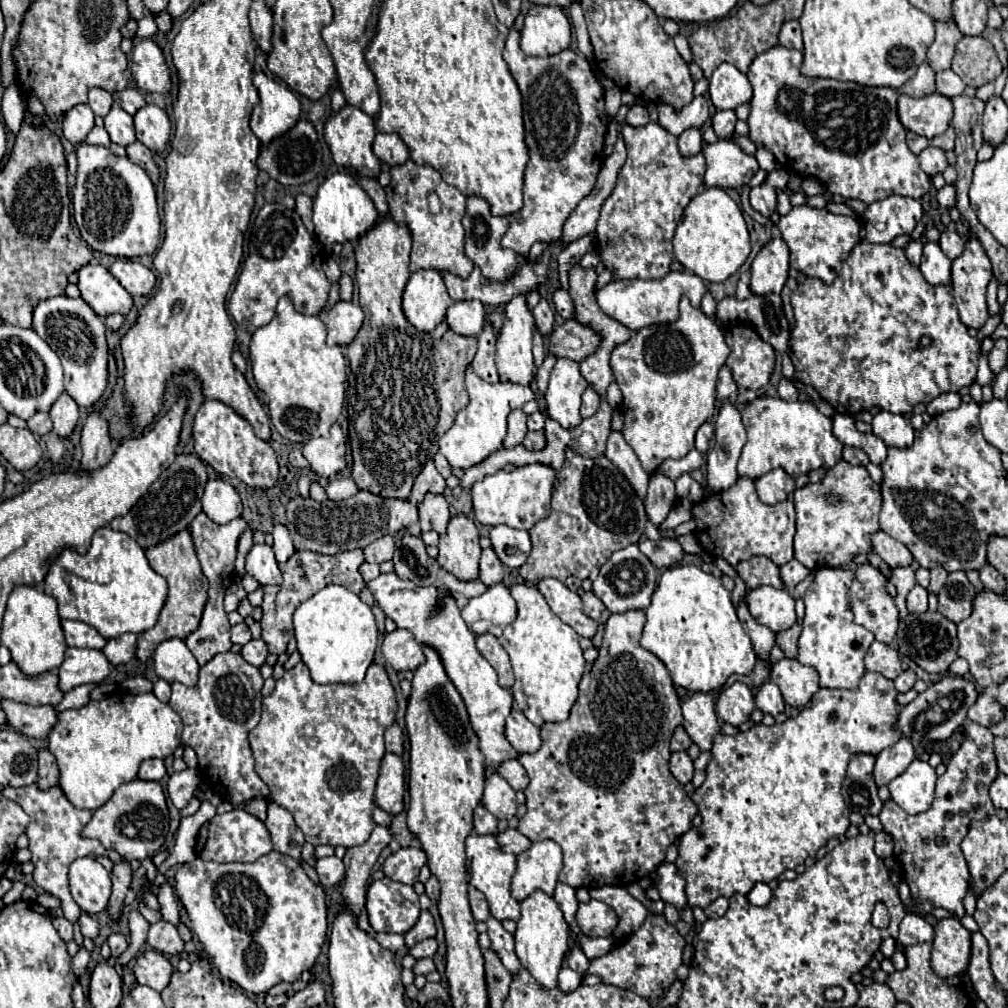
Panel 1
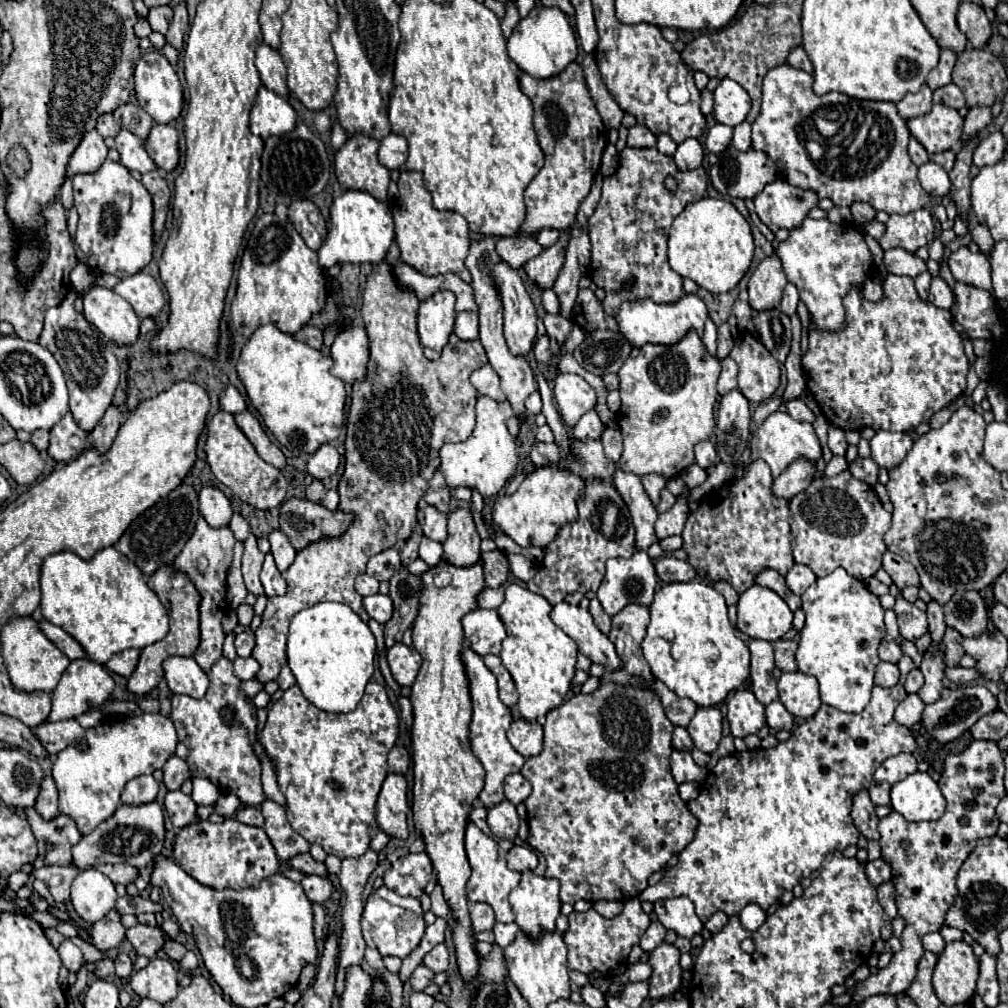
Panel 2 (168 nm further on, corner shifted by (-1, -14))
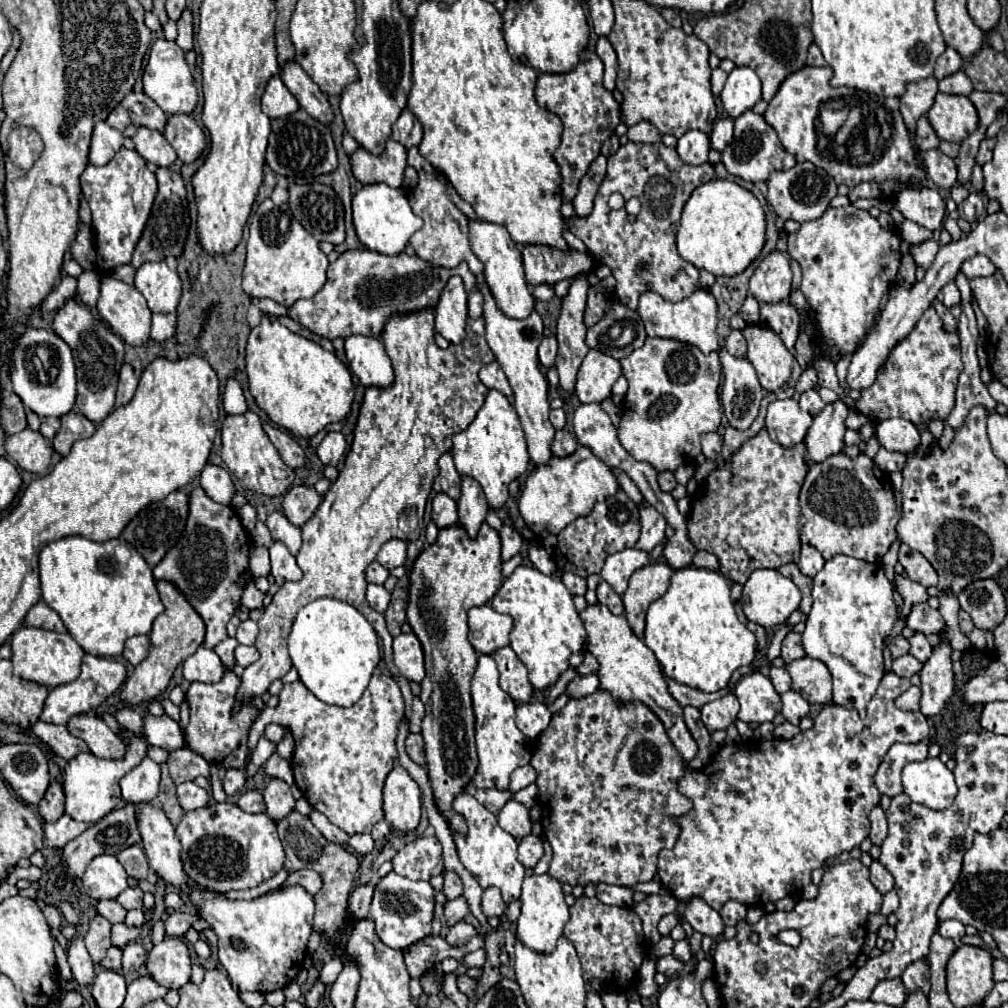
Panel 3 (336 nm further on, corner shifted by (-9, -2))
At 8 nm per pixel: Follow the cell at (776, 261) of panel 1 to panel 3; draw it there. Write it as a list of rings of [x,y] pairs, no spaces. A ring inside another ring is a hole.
[[[772,251],[750,277],[750,295],[760,303],[780,303],[790,299],[790,259],[786,253]]]

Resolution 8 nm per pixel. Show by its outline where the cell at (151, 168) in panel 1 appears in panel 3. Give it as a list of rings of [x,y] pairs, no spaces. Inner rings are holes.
[[[160,167],[156,171],[158,179],[158,195],[152,205],[150,219],[144,227],[144,233],[140,241],[136,243],[134,255],[132,255],[132,265],[138,269],[146,261],[164,261],[166,257],[174,255],[180,257],[184,251],[184,241],[188,237],[190,229],[190,217],[188,217],[188,201],[186,201],[186,187],[178,171],[172,171],[168,167]]]

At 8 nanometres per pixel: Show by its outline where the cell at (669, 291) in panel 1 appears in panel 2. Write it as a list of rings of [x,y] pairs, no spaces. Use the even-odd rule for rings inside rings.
[[[686,293],[682,295],[676,303],[654,303],[652,299],[634,299],[634,301],[624,301],[616,313],[616,321],[620,327],[620,333],[626,335],[626,339],[634,347],[642,347],[644,343],[660,343],[660,345],[674,345],[678,343],[688,329],[696,329],[698,335],[704,331],[704,321],[708,317],[708,309],[702,303],[698,295]]]

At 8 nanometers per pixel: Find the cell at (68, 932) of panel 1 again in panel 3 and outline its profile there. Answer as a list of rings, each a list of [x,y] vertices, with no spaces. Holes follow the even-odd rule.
[[[74,937],[70,941],[70,947],[68,947],[68,965],[72,969],[72,979],[78,985],[88,987],[94,981],[96,969],[92,965],[92,959],[90,959],[86,947],[84,947],[84,939]]]

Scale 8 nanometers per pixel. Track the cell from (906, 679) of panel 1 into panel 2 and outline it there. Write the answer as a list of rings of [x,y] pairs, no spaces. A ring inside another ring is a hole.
[[[912,669],[912,671],[908,673],[908,677],[906,677],[906,683],[904,683],[906,693],[910,693],[910,695],[912,695],[912,693],[918,693],[922,685],[924,685],[924,677],[922,677],[920,669]]]

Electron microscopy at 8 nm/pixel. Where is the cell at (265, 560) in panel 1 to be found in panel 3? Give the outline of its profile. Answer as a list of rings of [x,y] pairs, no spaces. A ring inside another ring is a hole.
[[[274,541],[274,545],[270,547],[270,561],[272,561],[272,575],[278,585],[302,579],[302,569],[298,567],[294,555],[290,555],[284,543]]]

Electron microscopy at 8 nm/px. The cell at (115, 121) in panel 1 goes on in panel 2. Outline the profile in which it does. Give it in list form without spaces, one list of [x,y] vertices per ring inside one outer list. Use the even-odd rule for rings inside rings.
[[[120,129],[120,133],[116,135],[116,151],[120,153],[120,163],[130,171],[148,173],[156,169],[154,161],[148,157],[144,149],[144,141],[132,135],[128,129]]]

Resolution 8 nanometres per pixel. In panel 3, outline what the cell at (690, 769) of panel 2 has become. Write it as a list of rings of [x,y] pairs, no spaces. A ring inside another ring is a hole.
[[[598,603],[598,605],[586,607],[580,613],[580,619],[582,619],[586,633],[588,633],[588,651],[598,659],[598,665],[600,665],[600,669],[596,673],[600,679],[600,689],[608,691],[616,703],[640,701],[646,707],[650,707],[656,713],[656,717],[662,721],[670,741],[680,751],[684,761],[688,763],[690,759],[694,759],[694,755],[698,753],[698,745],[692,739],[692,735],[684,723],[682,707],[670,695],[668,685],[666,685],[666,677],[662,673],[662,667],[660,667],[656,655],[644,645],[644,641],[640,641],[634,635],[626,617],[624,615],[612,615],[606,605]]]

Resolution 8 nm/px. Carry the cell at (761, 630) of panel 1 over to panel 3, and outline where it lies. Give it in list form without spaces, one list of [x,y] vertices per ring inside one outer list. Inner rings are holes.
[[[772,667],[770,669],[770,681],[772,681],[772,685],[774,685],[774,689],[782,695],[782,693],[786,693],[788,689],[790,689],[790,683],[792,683],[792,679],[790,679],[790,675],[788,675],[788,671],[784,669],[784,667]]]

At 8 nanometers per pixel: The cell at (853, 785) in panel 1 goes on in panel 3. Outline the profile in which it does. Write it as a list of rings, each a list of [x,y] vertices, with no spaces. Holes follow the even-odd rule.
[[[874,807],[872,813],[870,813],[870,823],[872,823],[872,829],[870,829],[870,841],[874,845],[880,845],[884,839],[886,839],[886,831],[888,831],[888,821],[886,821],[886,815],[882,811],[882,807]]]

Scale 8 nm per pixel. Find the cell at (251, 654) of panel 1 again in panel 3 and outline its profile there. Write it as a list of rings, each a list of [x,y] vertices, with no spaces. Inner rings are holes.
[[[238,645],[238,647],[234,649],[234,659],[236,659],[236,663],[238,663],[238,665],[242,665],[242,667],[248,667],[248,665],[250,665],[250,663],[254,663],[258,657],[260,657],[260,653],[258,653],[258,649],[256,649],[256,647]]]

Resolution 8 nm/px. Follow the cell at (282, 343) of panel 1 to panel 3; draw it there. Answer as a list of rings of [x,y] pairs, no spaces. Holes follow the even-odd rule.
[[[262,317],[262,323],[250,331],[246,371],[256,405],[270,417],[270,421],[288,429],[296,437],[312,439],[326,425],[336,423],[350,413],[354,385],[348,367],[334,353],[292,333],[278,321]]]

